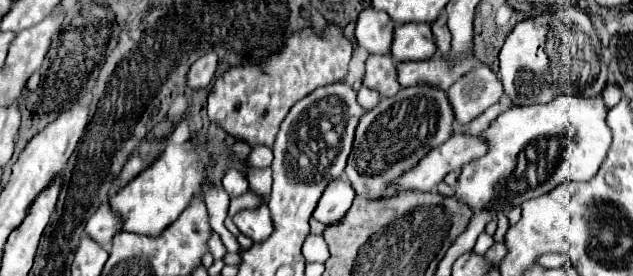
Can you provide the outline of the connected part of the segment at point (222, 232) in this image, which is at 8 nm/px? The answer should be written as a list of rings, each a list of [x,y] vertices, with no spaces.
[[[208,185],[208,187],[204,187],[204,203],[206,203],[208,213],[210,213],[210,227],[222,237],[226,249],[234,253],[234,237],[224,227],[226,211],[228,211],[228,205],[230,205],[228,193],[222,191],[222,187],[210,187]]]

